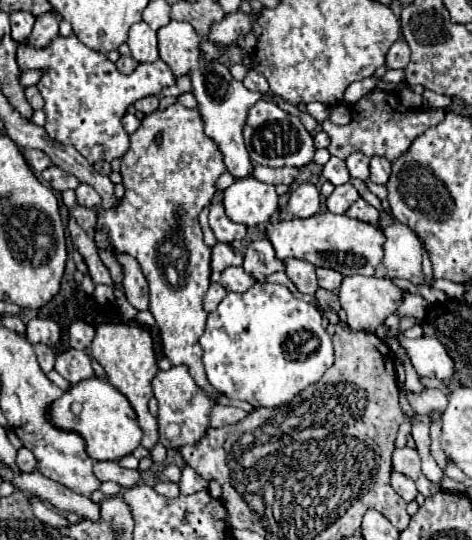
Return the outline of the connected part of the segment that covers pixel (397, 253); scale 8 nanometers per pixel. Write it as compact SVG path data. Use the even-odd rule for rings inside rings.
M392 221L384 229L384 267L390 279L408 279L414 285L424 285L422 277L422 243L418 235L404 223Z

